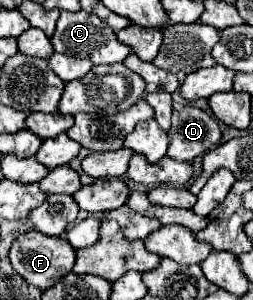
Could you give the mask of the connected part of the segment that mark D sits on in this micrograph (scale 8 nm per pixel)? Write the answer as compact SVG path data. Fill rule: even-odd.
M184 106L182 110L174 112L168 138L168 156L192 162L196 156L206 154L220 144L220 128L204 110L196 106Z

